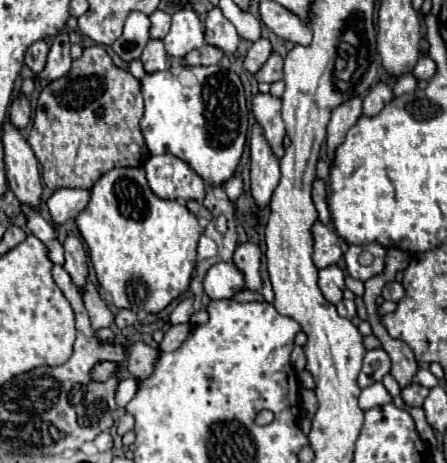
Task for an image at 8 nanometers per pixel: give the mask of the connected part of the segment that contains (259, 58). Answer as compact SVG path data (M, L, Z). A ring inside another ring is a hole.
M260 38L254 42L248 50L245 59L244 67L254 74L261 69L262 65L268 60L271 54L272 46L268 38Z

